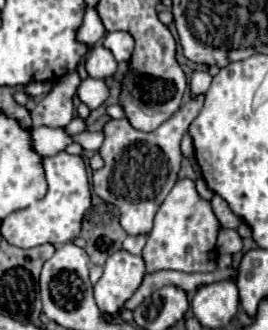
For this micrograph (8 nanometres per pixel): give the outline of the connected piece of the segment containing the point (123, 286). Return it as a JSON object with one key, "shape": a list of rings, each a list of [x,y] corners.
{"shape":[[[116,251],[106,259],[104,273],[94,285],[94,299],[102,313],[116,313],[140,287],[146,275],[144,259],[128,251]]]}

